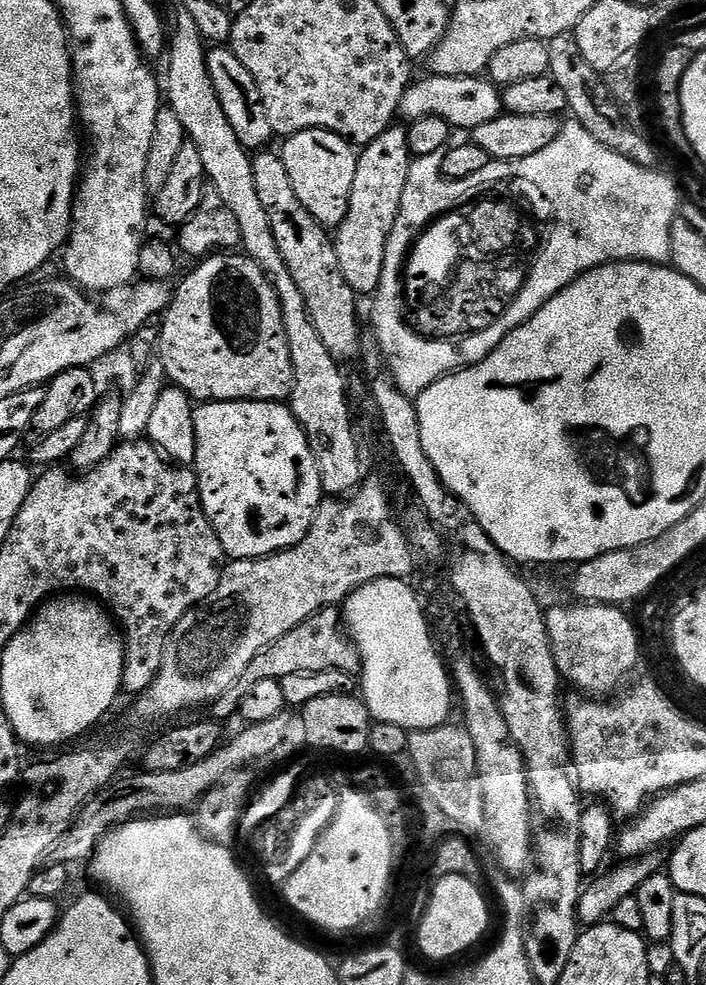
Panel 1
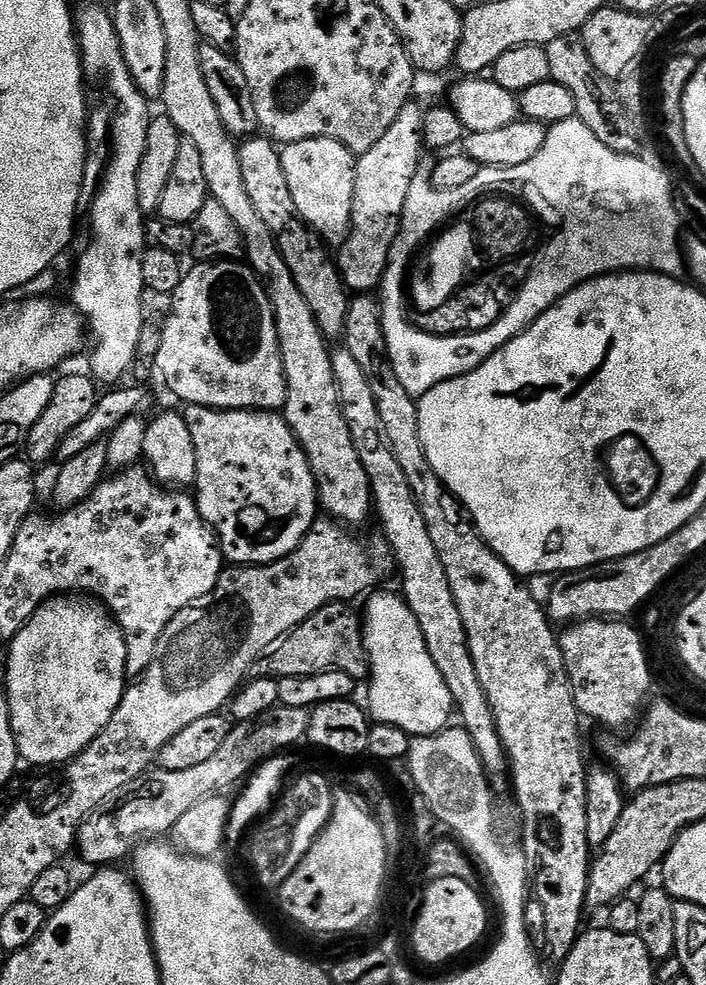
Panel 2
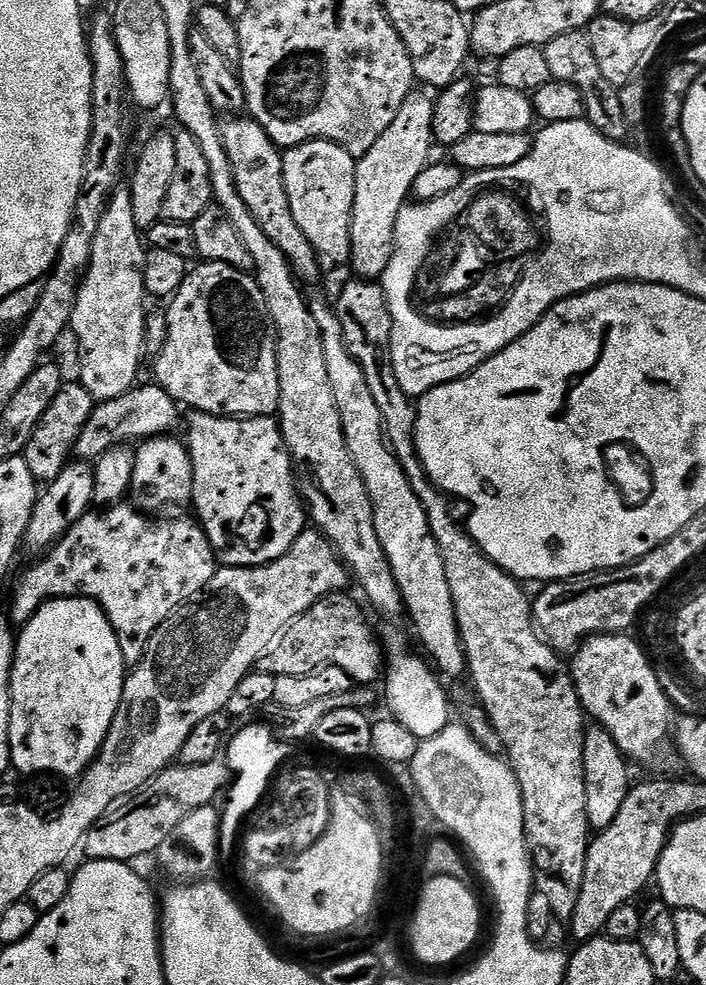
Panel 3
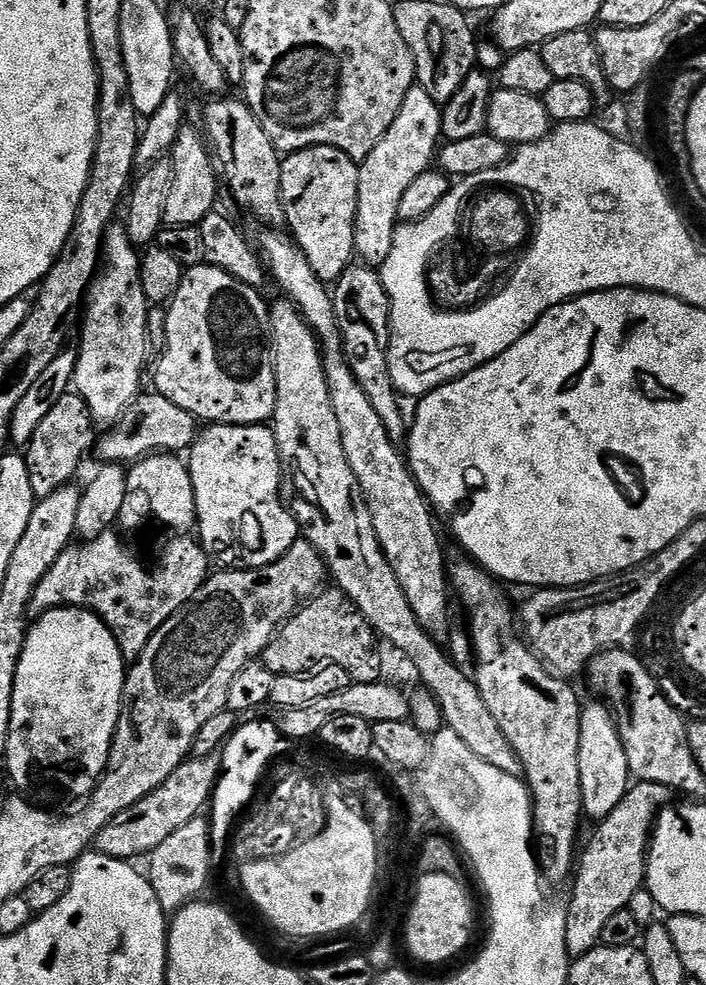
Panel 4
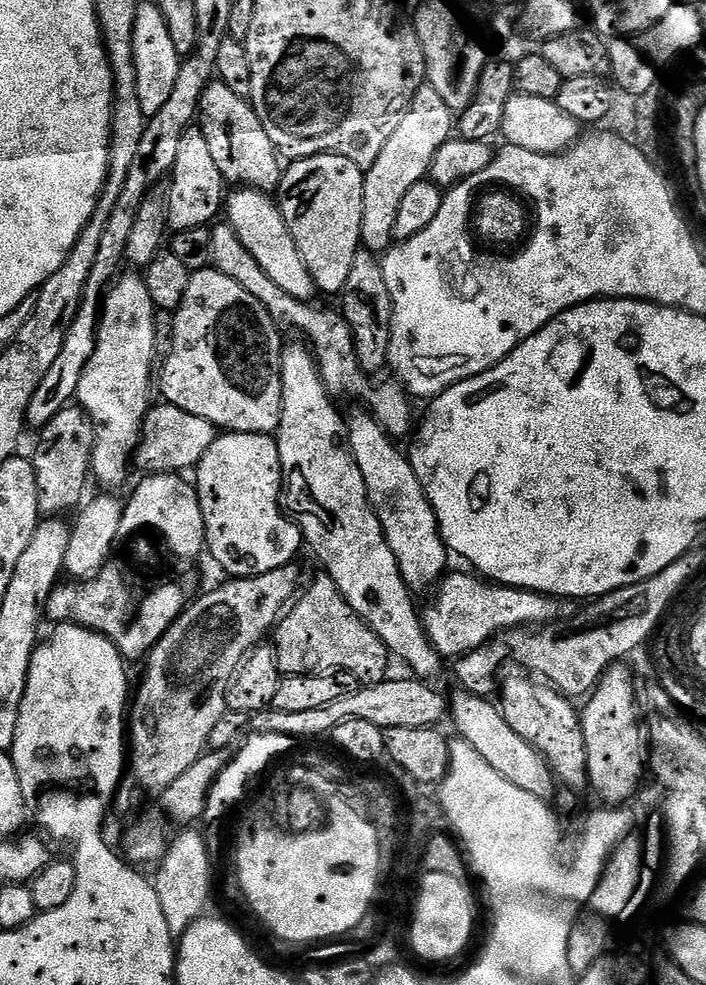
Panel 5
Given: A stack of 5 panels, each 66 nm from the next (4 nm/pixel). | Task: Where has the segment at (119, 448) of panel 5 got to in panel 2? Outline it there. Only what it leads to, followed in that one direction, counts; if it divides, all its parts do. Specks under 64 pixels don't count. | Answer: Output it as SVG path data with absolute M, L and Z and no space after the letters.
M92 4L89 8L84 8L74 20L76 30L76 38L80 45L80 55L84 66L84 75L89 81L104 80L104 84L108 87L108 92L112 95L112 100L116 103L114 107L114 115L112 117L112 155L108 157L108 167L104 169L104 177L100 180L100 186L96 189L96 197L92 199L92 207L90 215L92 215L92 237L88 240L88 249L80 256L80 261L76 264L76 281L72 284L71 303L74 305L77 312L84 317L87 327L90 329L90 336L96 339L96 345L92 348L92 369L91 375L97 381L116 380L112 382L120 382L124 375L128 372L128 367L136 360L136 351L140 348L140 335L144 332L144 296L146 297L146 289L144 287L144 279L142 278L142 258L144 257L145 241L144 241L144 225L146 214L142 210L142 206L138 206L138 172L142 166L142 156L146 154L146 138L150 130L150 122L154 115L153 109L148 109L150 100L140 92L139 87L135 84L134 78L131 76L131 71L128 69L127 60L124 57L123 47L120 44L118 30L115 28L113 13L108 8L99 8L98 5Z

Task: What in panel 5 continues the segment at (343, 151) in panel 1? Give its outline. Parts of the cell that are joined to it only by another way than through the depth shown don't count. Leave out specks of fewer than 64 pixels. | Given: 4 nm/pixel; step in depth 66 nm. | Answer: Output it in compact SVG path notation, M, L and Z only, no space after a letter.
M318 154L293 159L283 169L278 185L278 207L302 254L302 262L321 293L338 294L346 284L350 266L361 247L362 194L364 172L350 158L338 154Z

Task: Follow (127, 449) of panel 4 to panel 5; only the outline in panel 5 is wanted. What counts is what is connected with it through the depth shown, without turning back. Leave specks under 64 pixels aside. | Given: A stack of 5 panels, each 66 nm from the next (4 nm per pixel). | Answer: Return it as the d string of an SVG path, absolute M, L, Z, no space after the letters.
M167 402L153 403L149 407L143 421L139 441L134 449L134 464L141 468L141 473L174 472L184 474L195 469L213 441L216 440L216 425L206 422L206 418L198 418L198 414L190 414L178 406Z

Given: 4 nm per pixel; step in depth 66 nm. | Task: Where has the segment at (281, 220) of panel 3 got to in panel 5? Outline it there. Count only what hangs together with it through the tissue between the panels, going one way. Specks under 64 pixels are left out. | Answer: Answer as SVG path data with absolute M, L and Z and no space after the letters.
M219 78L213 79L204 88L200 99L198 127L206 138L214 163L229 185L259 190L267 189L267 184L279 185L282 175L281 157L270 138L266 138L266 130L262 130L258 114L254 114L251 103L245 97L234 94L234 90L230 90L230 86L226 86Z

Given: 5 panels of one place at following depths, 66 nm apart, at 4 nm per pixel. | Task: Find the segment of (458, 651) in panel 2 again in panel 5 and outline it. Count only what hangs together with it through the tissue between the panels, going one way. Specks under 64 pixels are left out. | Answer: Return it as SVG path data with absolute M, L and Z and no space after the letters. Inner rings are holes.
M237 187L226 196L226 222L238 236L242 246L254 256L254 262L262 266L266 278L274 282L290 298L305 302L317 295L318 289L312 275L302 262L302 254L298 254L298 246L294 246L294 238L290 238L290 230L286 230L286 222L282 218L277 201L268 197L269 193L257 188ZM356 410L346 420L346 443L352 453L352 463L358 466L362 482L368 495L384 540L390 546L398 562L398 570L409 589L431 589L445 573L444 563L450 560L450 553L444 547L444 539L436 527L436 515L412 469L411 459L395 448L393 437L389 436L367 411Z

